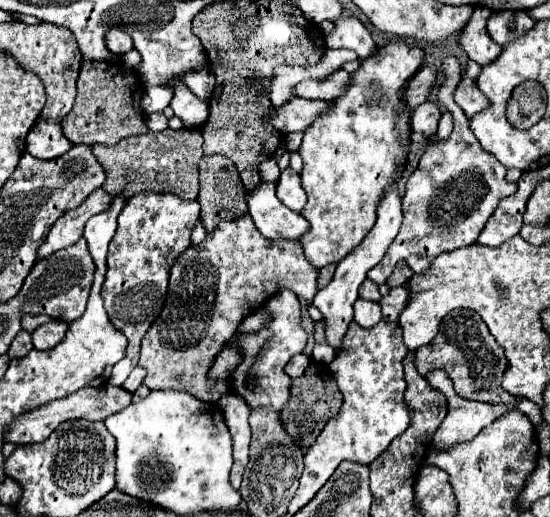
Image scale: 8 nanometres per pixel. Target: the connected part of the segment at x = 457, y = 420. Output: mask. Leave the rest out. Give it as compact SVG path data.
M431 372L427 380L431 380L433 388L439 388L449 402L447 418L433 436L433 444L441 450L465 440L473 440L487 424L517 408L515 404L485 404L455 396L455 390L451 390L451 380L447 380L443 372Z

